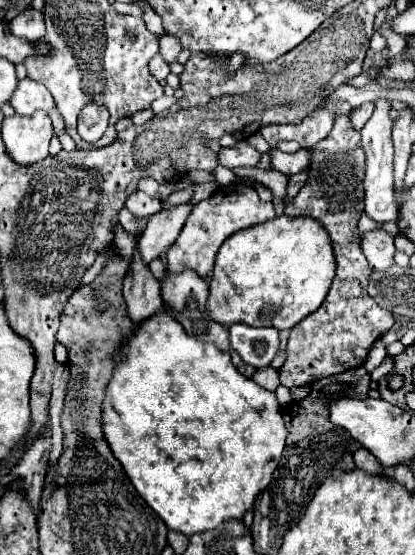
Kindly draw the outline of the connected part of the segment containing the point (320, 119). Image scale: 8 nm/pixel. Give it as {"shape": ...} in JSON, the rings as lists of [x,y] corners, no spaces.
{"shape":[[[340,101],[340,103],[326,105],[320,111],[314,111],[298,125],[268,125],[268,127],[262,127],[260,133],[270,143],[272,149],[276,149],[276,143],[282,139],[298,141],[300,147],[312,147],[314,143],[318,143],[330,133],[336,115],[348,115],[350,111],[352,107]]]}

